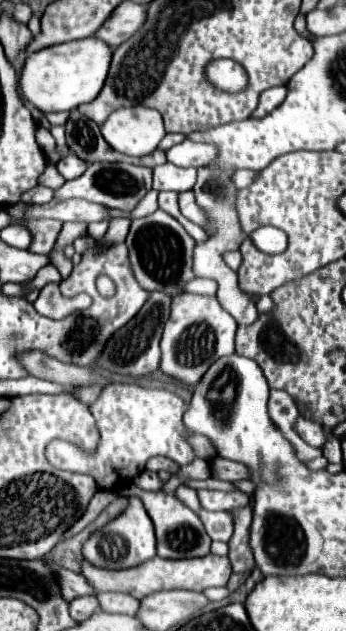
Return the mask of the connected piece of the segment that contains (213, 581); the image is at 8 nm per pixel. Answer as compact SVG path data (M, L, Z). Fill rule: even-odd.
M204 555L196 559L162 559L154 557L138 567L130 567L126 571L106 571L102 567L94 567L92 563L82 561L82 577L94 587L94 591L120 591L128 593L136 599L142 599L150 593L164 589L188 589L188 591L204 591L208 587L224 587L232 575L232 565L228 557Z

